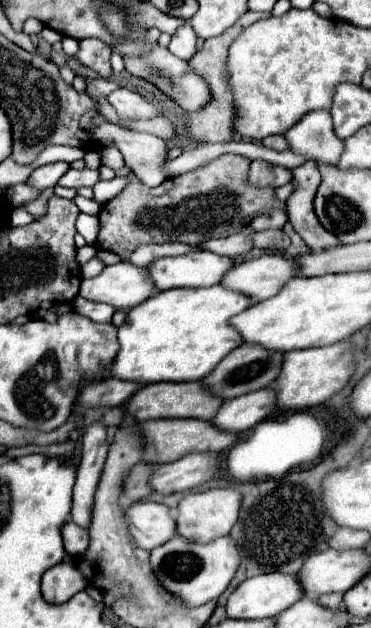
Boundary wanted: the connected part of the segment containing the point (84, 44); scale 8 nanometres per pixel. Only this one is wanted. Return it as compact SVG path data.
M82 39L80 49L76 53L76 61L82 63L84 67L96 71L100 77L110 77L110 49L98 41L98 39Z

